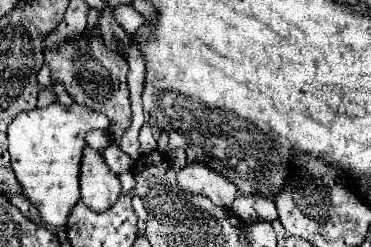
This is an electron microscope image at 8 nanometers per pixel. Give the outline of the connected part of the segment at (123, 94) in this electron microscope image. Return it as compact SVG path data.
M96 27L90 37L82 35L80 39L70 41L68 45L60 49L54 49L54 51L46 49L44 55L52 71L52 81L60 83L76 103L104 113L110 119L110 127L106 131L108 137L114 143L120 143L122 135L128 131L130 121L132 121L130 93L128 93L128 83L126 83L126 73L128 73L126 59L104 47L100 31Z

